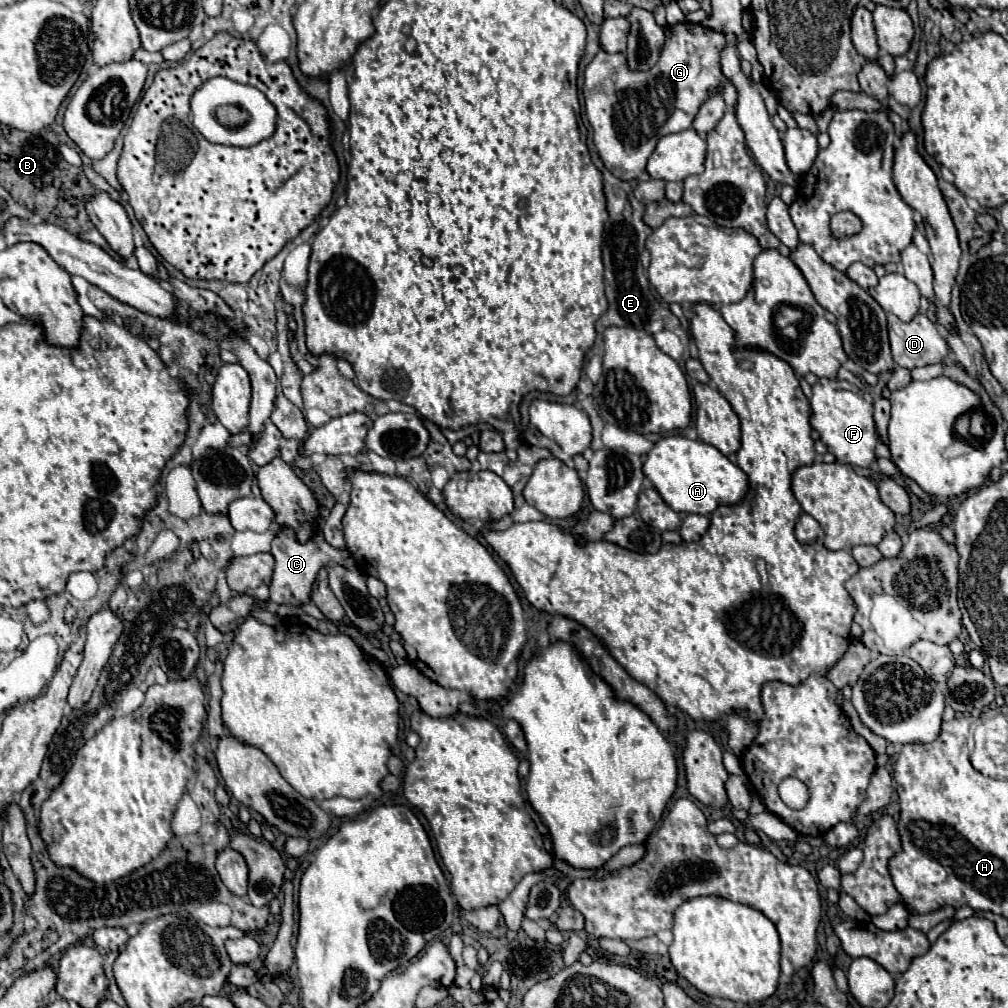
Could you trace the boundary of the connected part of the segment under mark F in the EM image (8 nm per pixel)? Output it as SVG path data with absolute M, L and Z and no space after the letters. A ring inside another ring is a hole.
M819 379L813 385L813 397L809 405L811 405L811 427L819 431L821 441L825 443L827 451L831 451L839 463L869 467L875 461L873 399L865 389L861 393L849 381Z

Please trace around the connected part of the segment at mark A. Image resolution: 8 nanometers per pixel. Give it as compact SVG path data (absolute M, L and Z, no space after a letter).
M681 435L659 439L647 453L643 471L663 501L677 513L709 515L721 505L737 505L749 493L749 477L713 445Z

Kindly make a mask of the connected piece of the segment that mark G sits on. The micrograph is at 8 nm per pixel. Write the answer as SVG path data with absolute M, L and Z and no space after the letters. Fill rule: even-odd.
M679 23L679 25L667 25L665 27L665 45L659 61L655 67L649 71L633 71L627 65L625 53L607 53L599 51L595 59L587 65L585 69L585 85L583 85L583 95L585 95L585 111L587 119L593 127L593 141L599 149L599 155L611 173L623 181L637 179L641 171L645 171L645 163L649 155L653 153L657 141L663 135L669 133L679 133L683 129L689 129L699 105L709 97L709 91L713 87L723 87L725 77L719 67L719 49L725 45L725 35L717 33L713 29L707 29L701 24Z

